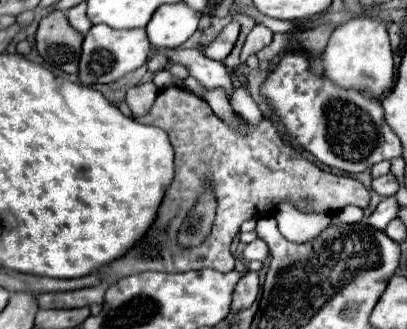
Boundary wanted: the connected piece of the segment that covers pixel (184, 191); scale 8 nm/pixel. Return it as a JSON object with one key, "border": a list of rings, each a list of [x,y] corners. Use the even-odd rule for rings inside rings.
{"border":[[[166,88],[158,92],[158,98],[150,112],[136,120],[140,124],[162,128],[168,134],[176,152],[176,176],[172,180],[172,186],[166,190],[156,222],[124,258],[114,260],[112,264],[100,270],[106,280],[98,284],[98,288],[36,296],[38,308],[82,308],[94,302],[102,304],[102,296],[112,282],[144,270],[188,272],[212,268],[220,272],[230,272],[234,270],[234,256],[230,252],[230,244],[232,238],[238,234],[240,224],[248,218],[258,220],[262,216],[272,214],[274,206],[278,206],[282,200],[292,200],[302,212],[338,212],[342,206],[348,204],[366,208],[370,202],[370,192],[360,180],[322,172],[318,166],[302,158],[294,148],[284,144],[278,136],[276,126],[270,120],[262,120],[258,128],[252,128],[244,122],[244,132],[236,132],[228,124],[224,124],[204,100],[192,96],[186,90]],[[206,176],[210,178],[210,184],[218,198],[216,222],[202,246],[190,250],[180,248],[176,242],[176,232],[186,212],[194,206],[200,192],[204,192],[202,178]]]}

